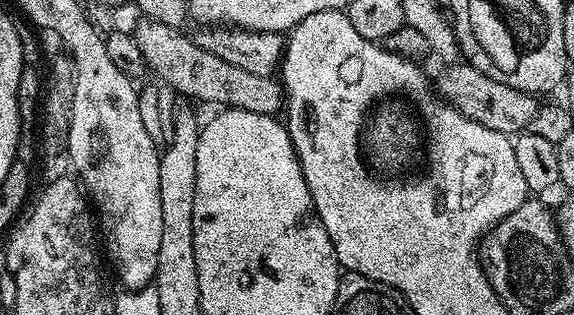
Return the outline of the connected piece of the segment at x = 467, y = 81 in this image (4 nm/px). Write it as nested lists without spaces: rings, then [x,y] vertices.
[[[461,63],[446,69],[436,77],[436,89],[442,100],[458,109],[468,119],[497,133],[517,135],[530,128],[532,119],[540,112],[539,98],[533,93],[516,91],[508,83],[500,83],[497,76],[480,71],[475,65]]]

